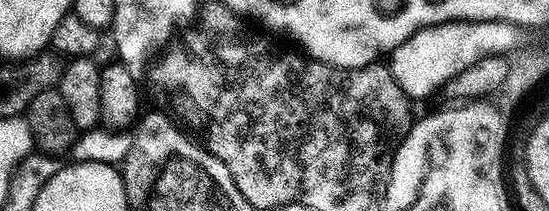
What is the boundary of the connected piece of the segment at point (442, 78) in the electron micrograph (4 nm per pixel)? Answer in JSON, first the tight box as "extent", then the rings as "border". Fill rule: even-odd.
{"extent":[389,20,532,101],"border":[[[454,20],[416,31],[391,52],[389,66],[408,98],[418,101],[455,79],[470,65],[489,55],[505,55],[515,45],[531,41],[532,30],[511,23]]]}

